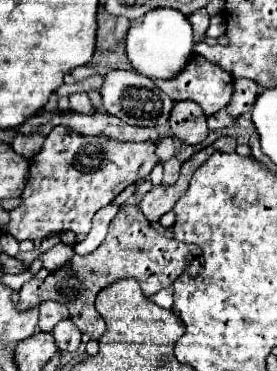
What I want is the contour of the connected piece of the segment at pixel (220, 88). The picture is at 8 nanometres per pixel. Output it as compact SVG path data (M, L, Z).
M193 54L193 62L189 62L177 78L155 84L175 102L185 98L195 100L205 116L211 116L227 106L233 90L233 76L213 62Z

